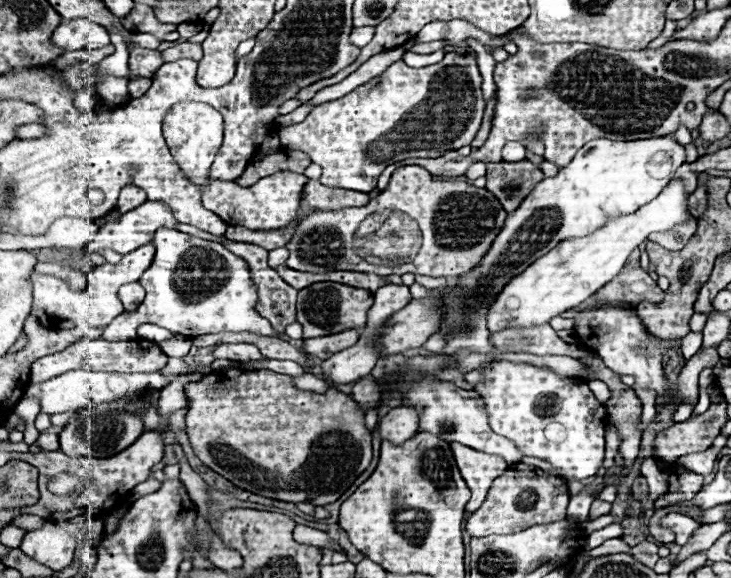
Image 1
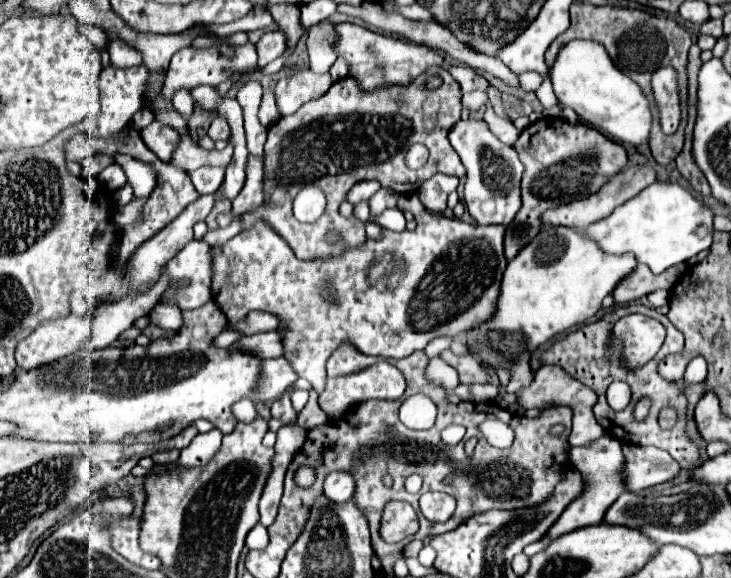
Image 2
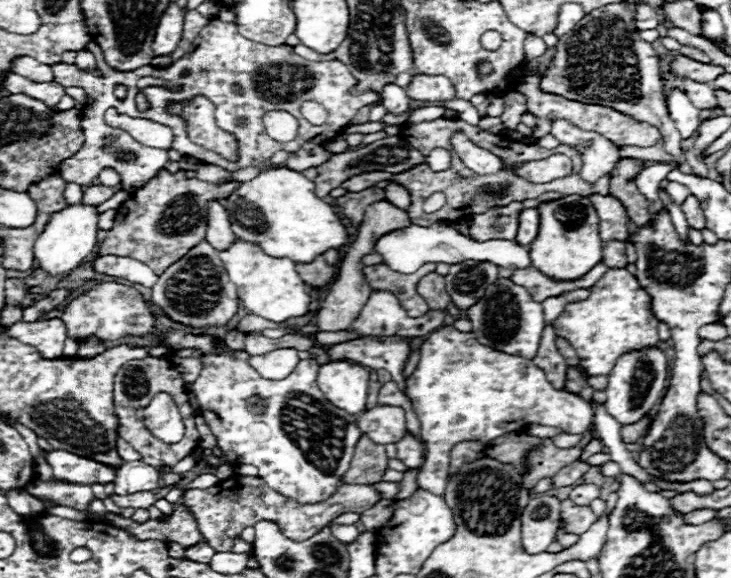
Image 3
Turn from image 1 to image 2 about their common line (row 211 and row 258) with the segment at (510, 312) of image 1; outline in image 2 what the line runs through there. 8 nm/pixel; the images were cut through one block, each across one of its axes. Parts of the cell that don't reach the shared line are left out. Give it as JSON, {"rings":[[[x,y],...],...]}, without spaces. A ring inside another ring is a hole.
{"rings":[[[654,182],[638,196],[616,208],[608,218],[602,218],[588,228],[586,236],[596,240],[604,252],[624,254],[632,252],[638,262],[650,266],[654,274],[694,258],[698,252],[710,248],[714,232],[714,212],[708,204],[676,182]]]}

